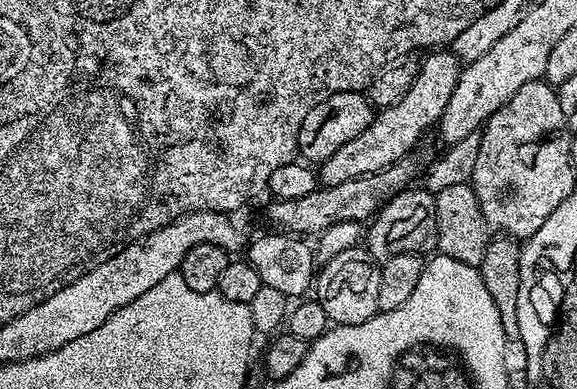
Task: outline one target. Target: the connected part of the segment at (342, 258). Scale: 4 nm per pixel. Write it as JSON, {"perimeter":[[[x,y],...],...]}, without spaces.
{"perimeter":[[[357,244],[338,252],[329,262],[319,267],[314,279],[314,297],[322,304],[329,323],[337,326],[362,324],[378,312],[378,280],[380,268],[375,258],[363,245]]]}

